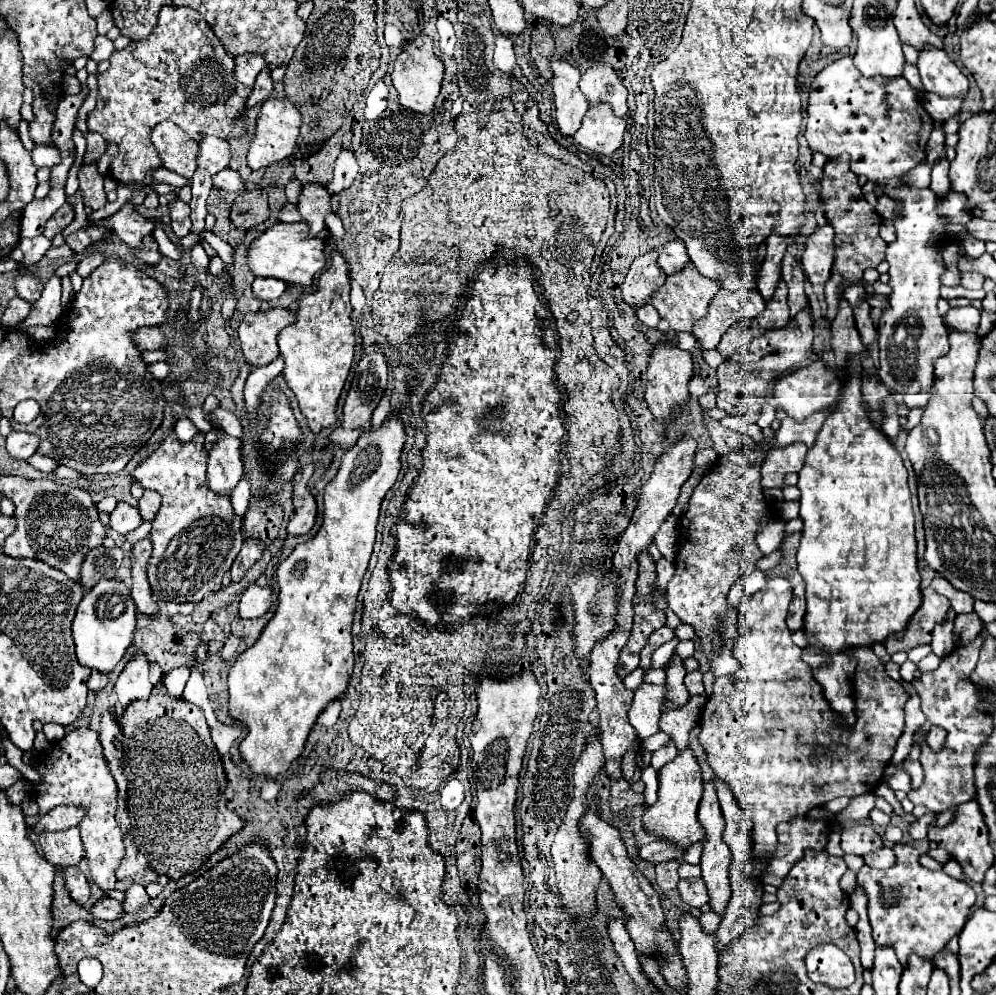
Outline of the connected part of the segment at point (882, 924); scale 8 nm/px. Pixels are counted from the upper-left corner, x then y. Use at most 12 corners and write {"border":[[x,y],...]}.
{"border":[[896,843],[890,869],[864,865],[876,945],[932,959],[976,901],[966,881]]}

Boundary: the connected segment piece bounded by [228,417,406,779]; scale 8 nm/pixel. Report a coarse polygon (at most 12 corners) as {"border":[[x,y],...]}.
{"border":[[402,423],[362,433],[278,609],[228,673],[240,757],[276,779],[348,689],[356,595]]}

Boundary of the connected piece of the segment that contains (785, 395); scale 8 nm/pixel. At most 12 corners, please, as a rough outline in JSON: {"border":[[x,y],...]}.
{"border":[[816,361],[782,375],[772,403],[796,423],[834,407],[840,379]]}

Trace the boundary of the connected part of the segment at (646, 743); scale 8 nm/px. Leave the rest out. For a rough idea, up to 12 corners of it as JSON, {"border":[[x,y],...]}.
{"border":[[658,731],[646,737],[642,749],[660,749],[668,743],[668,735]]}

